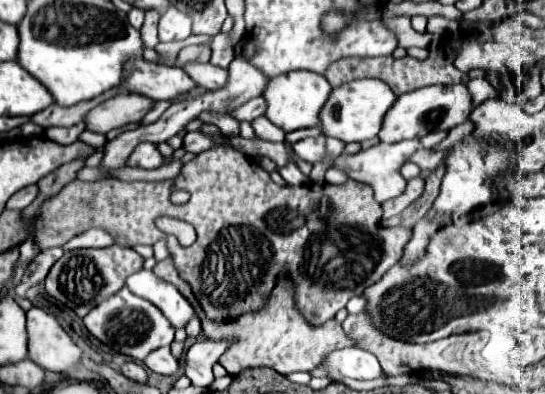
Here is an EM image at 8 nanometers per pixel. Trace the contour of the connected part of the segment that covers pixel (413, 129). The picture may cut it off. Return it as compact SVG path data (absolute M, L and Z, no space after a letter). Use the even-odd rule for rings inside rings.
M464 84L418 88L414 92L406 92L406 94L398 96L394 106L390 108L390 114L386 114L386 122L382 124L378 138L380 138L380 142L394 144L394 142L408 140L408 138L422 138L428 132L450 130L450 128L470 120L474 108L476 108L474 100L468 92L468 86L464 86Z

